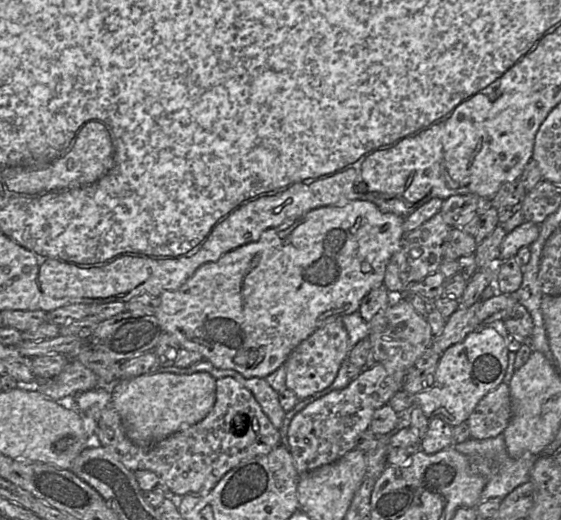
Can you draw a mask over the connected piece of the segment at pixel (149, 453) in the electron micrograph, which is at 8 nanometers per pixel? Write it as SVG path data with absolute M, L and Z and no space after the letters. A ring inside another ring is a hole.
M223 377L216 380L215 404L203 420L184 430L175 432L150 447L140 447L126 435L121 417L112 403L111 387L100 385L92 390L78 393L70 400L73 400L72 405L80 412L85 429L91 435L91 446L103 446L132 472L141 469L156 473L168 486L170 492L178 496L200 497L207 495L218 481L241 461L268 454L281 442L279 430L273 426L262 411L253 394L232 377ZM253 420L256 420L259 424L258 433L252 429Z

